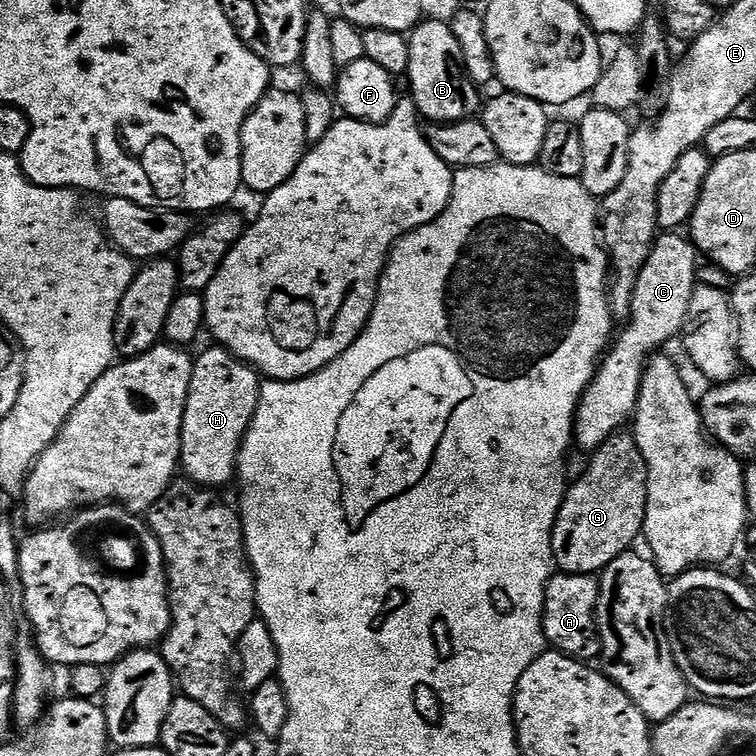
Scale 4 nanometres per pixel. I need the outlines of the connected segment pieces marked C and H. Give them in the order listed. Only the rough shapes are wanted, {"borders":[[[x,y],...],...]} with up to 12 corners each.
{"borders":[[[684,234],[652,246],[632,319],[580,398],[591,454],[633,419],[644,367],[681,335],[697,283]],[[233,352],[192,361],[178,464],[233,483],[262,380]]]}

